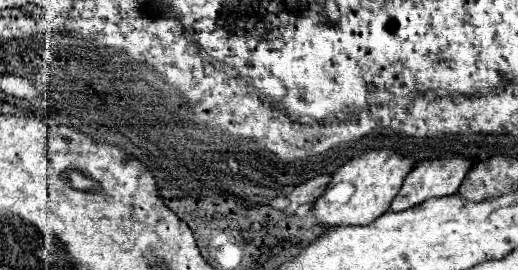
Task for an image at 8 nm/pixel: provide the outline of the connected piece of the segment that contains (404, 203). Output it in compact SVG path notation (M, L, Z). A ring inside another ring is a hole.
M462 154L440 156L416 164L414 170L406 176L390 210L400 212L418 206L428 198L456 194L470 168L472 168L472 160Z

